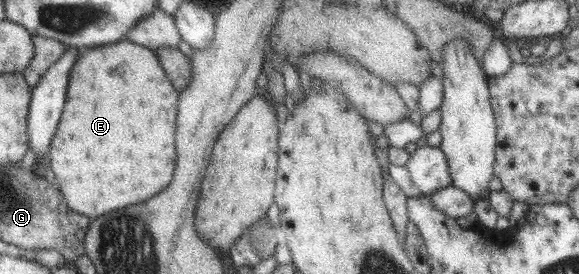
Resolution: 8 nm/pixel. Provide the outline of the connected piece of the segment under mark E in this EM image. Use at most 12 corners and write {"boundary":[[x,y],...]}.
{"boundary":[[84,48],[47,157],[87,218],[169,185],[178,91],[154,51]]}

